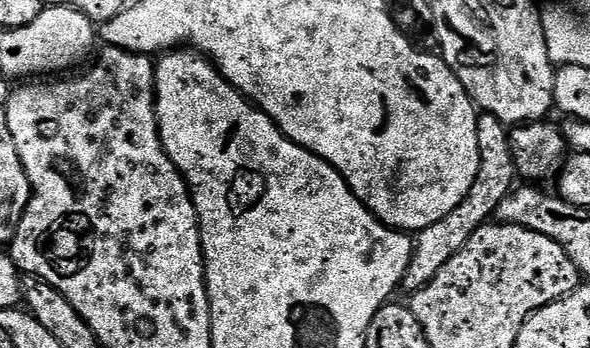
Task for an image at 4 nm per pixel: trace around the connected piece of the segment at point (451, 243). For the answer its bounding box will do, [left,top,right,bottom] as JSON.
[401,112,516,294]

